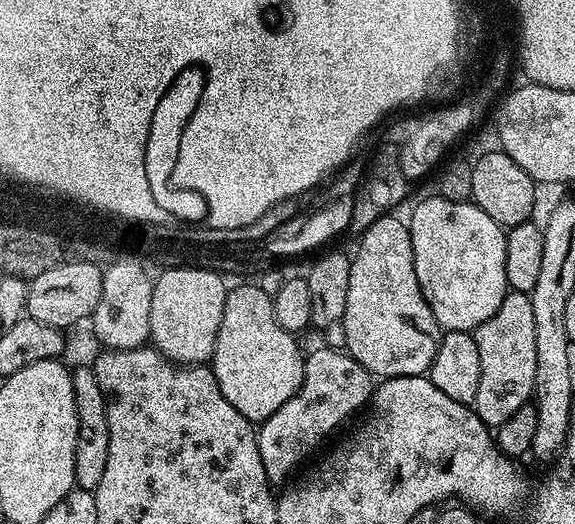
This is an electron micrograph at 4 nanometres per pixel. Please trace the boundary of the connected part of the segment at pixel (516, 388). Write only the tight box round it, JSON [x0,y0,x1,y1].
[472,292,535,428]

